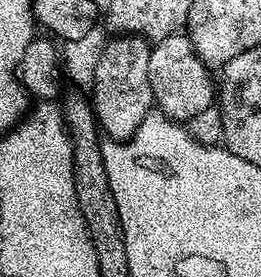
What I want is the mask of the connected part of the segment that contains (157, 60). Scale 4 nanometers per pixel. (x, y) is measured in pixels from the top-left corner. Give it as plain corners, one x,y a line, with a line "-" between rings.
177,31
166,39
155,42
151,46
151,51
148,74
150,75
152,95
159,112
163,113
166,117
171,117
177,123
186,123
190,119
194,119
194,115
198,115
198,111
206,111
206,107
213,105
214,81
213,78
212,81
208,78
210,70
208,66
202,63
202,59
198,59
190,39
183,32

